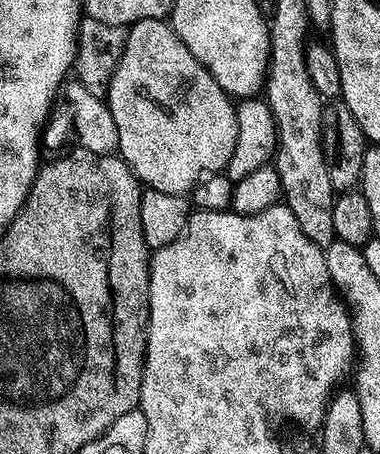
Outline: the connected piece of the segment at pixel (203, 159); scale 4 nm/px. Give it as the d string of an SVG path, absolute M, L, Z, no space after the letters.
M147 19L131 24L127 28L124 51L121 53L116 69L113 72L108 85L106 102L110 113L114 117L114 125L118 125L118 155L127 163L128 168L136 174L137 179L145 188L162 193L174 193L175 195L187 196L192 188L196 187L203 179L211 175L219 175L227 168L230 157L234 151L236 137L238 135L238 123L236 121L236 108L233 100L214 81L214 77L201 63L186 49L186 45L172 30L171 26L163 19Z

